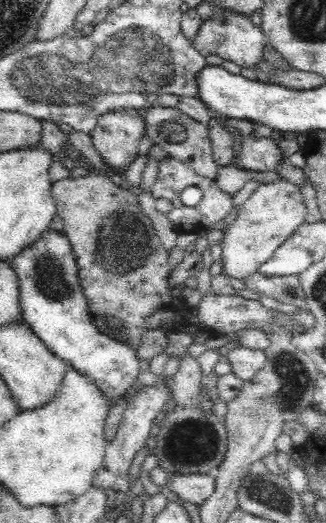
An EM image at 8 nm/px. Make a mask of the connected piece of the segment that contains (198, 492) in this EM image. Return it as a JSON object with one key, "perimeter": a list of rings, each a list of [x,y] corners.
{"perimeter":[[[193,474],[172,476],[170,489],[184,501],[200,505],[215,490],[215,474]]]}

